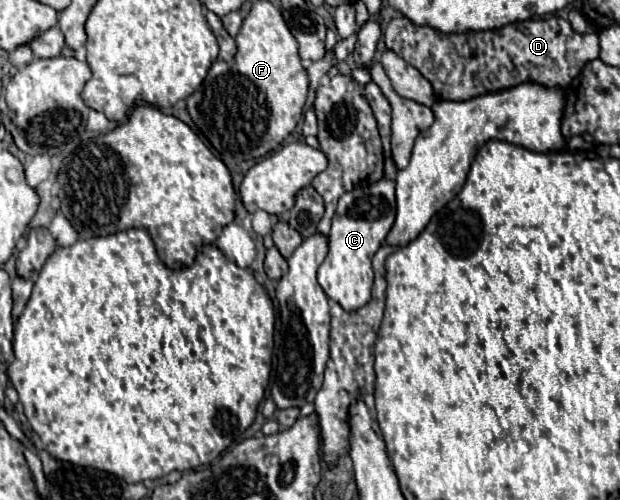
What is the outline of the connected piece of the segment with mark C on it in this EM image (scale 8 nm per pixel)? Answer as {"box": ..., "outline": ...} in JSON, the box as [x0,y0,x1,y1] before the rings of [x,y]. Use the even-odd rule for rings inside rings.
{"box":[318,158,396,310],"outline":[[[388,158],[382,180],[368,188],[356,188],[354,192],[346,192],[346,196],[338,200],[330,230],[330,250],[318,270],[318,282],[324,288],[326,296],[336,300],[344,310],[356,310],[370,300],[370,290],[374,282],[372,256],[382,246],[396,218],[394,174],[396,168],[392,164],[392,158]]]}

